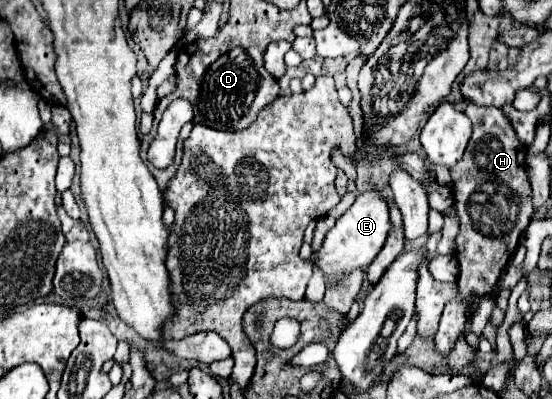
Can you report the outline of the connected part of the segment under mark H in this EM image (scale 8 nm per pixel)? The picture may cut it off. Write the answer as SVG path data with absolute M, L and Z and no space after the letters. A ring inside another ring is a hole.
M467 104L465 114L473 122L473 136L463 158L451 168L451 188L457 216L461 216L461 230L457 234L455 256L459 260L459 296L453 298L441 316L435 336L435 350L449 354L457 338L465 332L465 324L475 314L481 298L497 296L503 268L509 264L513 250L527 228L533 206L531 186L525 172L525 146L519 142L511 122L501 108ZM485 186L493 186L491 190Z

